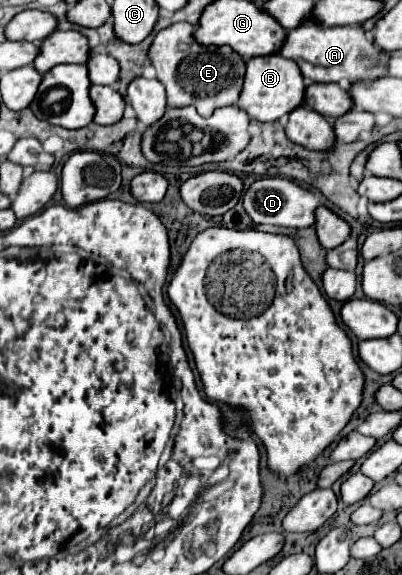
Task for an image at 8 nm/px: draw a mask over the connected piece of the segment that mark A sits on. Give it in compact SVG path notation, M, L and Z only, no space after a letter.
M305 22L295 30L287 32L279 54L283 58L295 60L307 82L357 82L385 76L385 52L375 48L359 26L327 28L317 22Z

